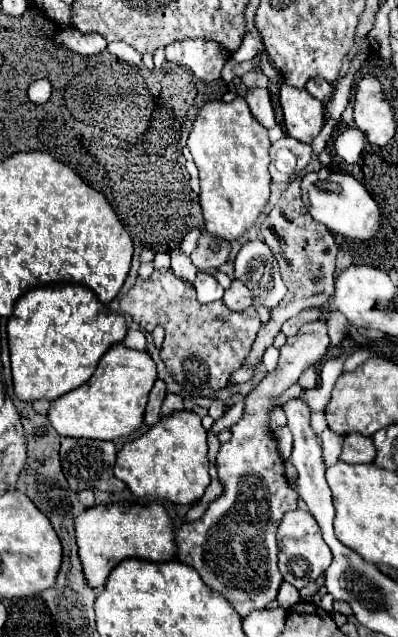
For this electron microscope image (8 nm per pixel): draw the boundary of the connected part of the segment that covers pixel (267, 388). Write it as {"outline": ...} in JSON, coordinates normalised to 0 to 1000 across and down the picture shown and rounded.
{"outline":[[[784,504],[754,513],[744,529],[734,535],[719,535],[719,542],[704,548],[704,564],[693,573],[693,586],[673,589],[678,595],[658,595],[613,626],[613,651],[608,658],[578,670],[583,689],[553,702],[543,736],[548,736],[548,755],[558,758],[563,771],[553,780],[523,790],[513,808],[497,818],[462,821],[442,834],[442,878],[462,887],[487,890],[508,912],[548,928],[558,937],[578,943],[578,950],[598,959],[603,969],[623,965],[633,956],[668,956],[698,934],[698,922],[709,915],[709,903],[698,896],[698,852],[693,852],[693,834],[709,808],[729,799],[749,796],[749,777],[724,761],[714,746],[714,721],[698,711],[693,686],[678,673],[678,648],[693,639],[688,626],[704,623],[734,601],[749,598],[754,586],[774,576],[794,573],[824,551],[824,523],[814,504]]]}

